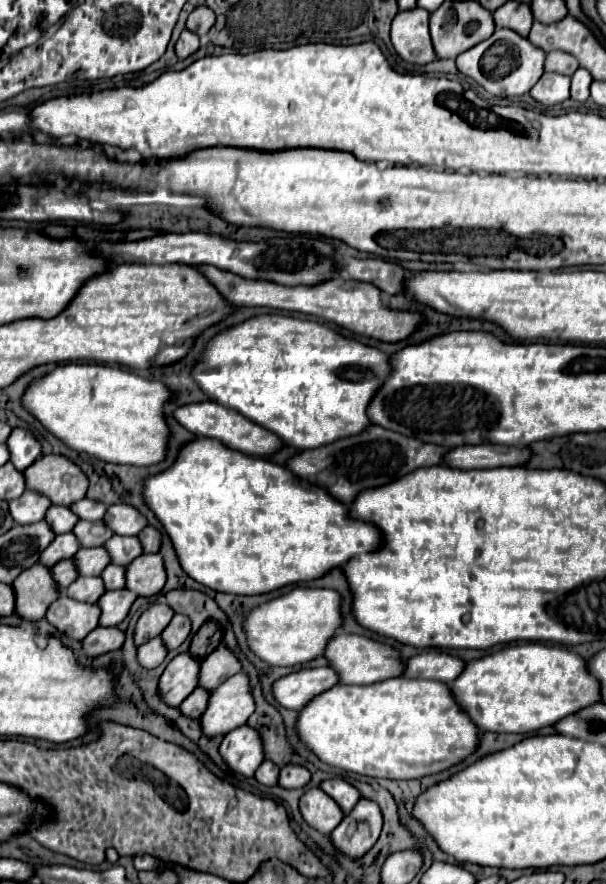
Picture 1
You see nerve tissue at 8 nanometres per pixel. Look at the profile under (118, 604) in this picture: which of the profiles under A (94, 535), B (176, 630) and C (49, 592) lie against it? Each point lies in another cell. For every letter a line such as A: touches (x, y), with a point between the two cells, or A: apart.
A: apart
B: apart
C: apart

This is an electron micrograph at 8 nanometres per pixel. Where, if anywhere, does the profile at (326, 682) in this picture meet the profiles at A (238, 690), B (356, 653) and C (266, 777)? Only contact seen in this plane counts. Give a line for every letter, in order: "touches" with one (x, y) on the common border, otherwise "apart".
A: apart
B: touches (337, 672)
C: apart

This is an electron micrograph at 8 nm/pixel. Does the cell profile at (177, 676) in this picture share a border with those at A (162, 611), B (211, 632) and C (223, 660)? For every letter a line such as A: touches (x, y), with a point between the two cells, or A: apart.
A: apart
B: touches (194, 656)
C: touches (199, 672)

